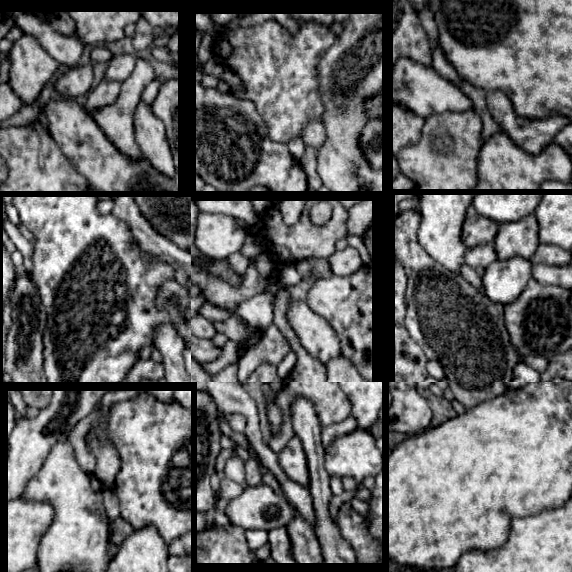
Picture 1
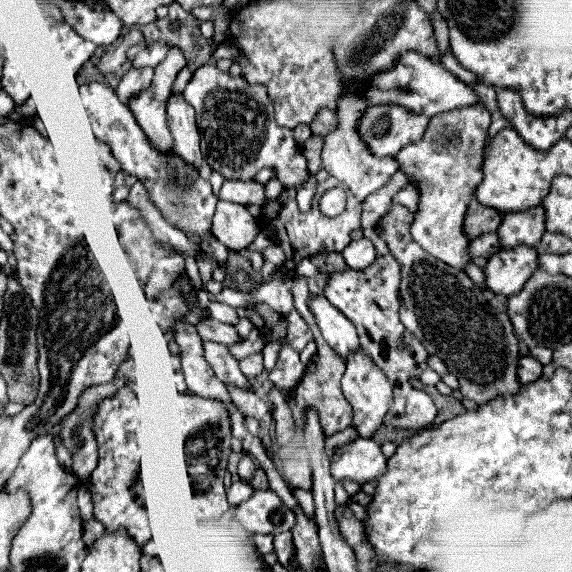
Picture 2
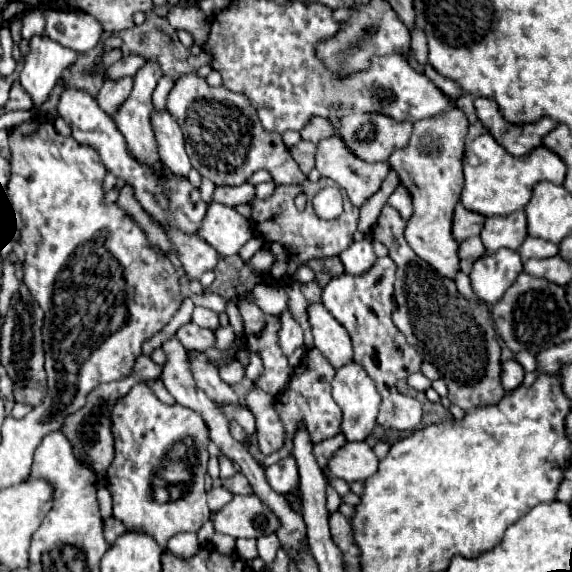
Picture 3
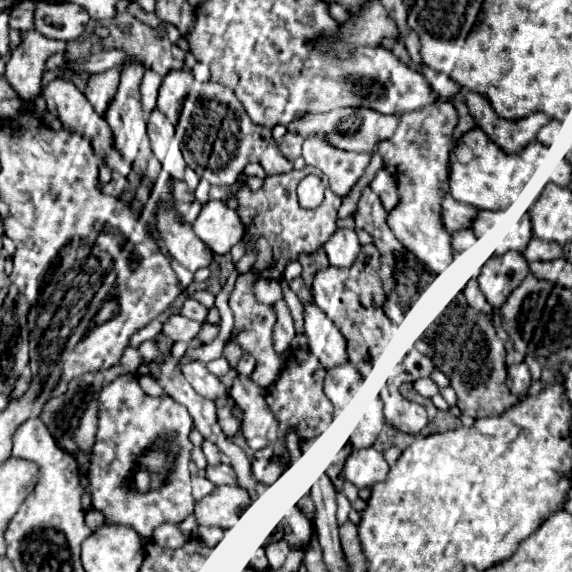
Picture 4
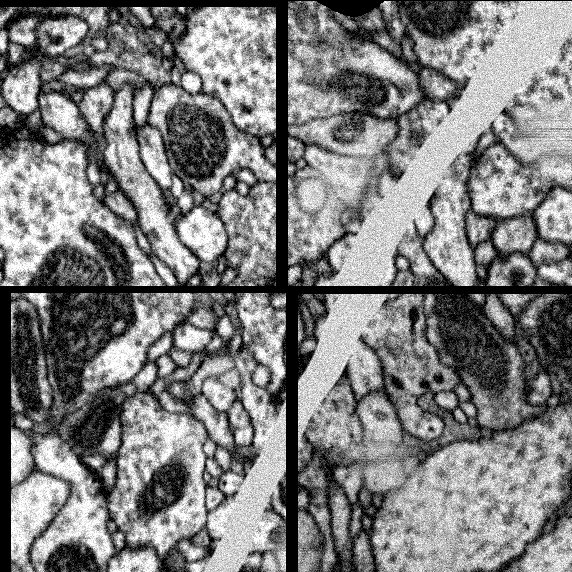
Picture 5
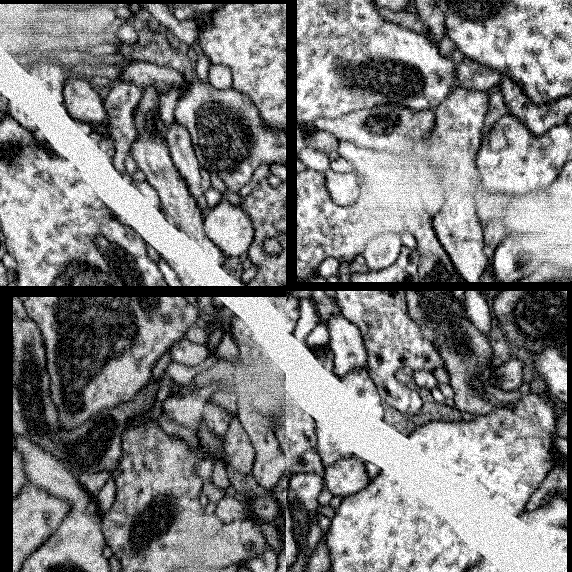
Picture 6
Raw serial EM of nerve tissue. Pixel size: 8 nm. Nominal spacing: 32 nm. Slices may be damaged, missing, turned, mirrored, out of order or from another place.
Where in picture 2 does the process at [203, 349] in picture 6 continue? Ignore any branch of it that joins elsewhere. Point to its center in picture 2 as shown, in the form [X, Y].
[210, 330]

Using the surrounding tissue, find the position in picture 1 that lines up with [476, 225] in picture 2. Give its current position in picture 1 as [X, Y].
[475, 234]

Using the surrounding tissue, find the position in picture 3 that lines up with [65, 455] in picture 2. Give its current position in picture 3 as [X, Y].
[79, 451]

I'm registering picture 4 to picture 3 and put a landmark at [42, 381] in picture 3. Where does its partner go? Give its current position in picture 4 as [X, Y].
[24, 368]

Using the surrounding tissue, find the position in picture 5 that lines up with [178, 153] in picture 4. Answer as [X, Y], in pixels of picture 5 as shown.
[165, 159]

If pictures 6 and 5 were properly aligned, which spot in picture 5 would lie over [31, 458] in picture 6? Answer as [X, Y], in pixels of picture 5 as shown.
[32, 439]

